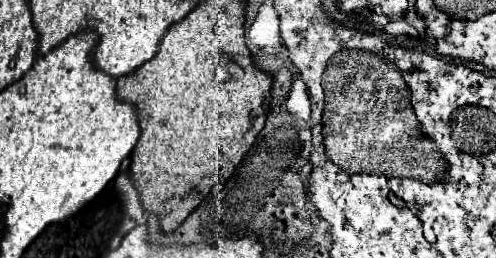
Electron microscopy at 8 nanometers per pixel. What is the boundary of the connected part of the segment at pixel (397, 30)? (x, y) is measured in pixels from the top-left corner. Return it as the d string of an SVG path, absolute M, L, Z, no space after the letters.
M391 21L383 28L383 31L393 35L394 38L410 36L418 39L420 37L419 32L406 21Z

